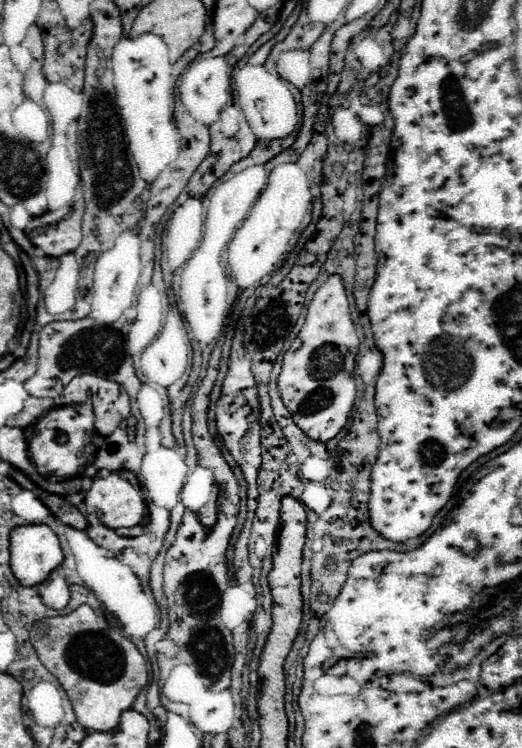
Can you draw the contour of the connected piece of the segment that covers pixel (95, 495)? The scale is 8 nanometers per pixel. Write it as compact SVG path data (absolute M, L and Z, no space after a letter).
M116 472L104 478L96 476L92 488L86 492L84 504L88 514L96 514L104 526L114 530L140 524L146 512L142 492Z

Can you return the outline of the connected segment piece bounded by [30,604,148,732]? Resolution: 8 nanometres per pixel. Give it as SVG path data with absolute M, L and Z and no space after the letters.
M88 604L78 606L70 614L38 620L30 628L30 644L46 670L54 674L66 690L76 720L80 720L88 732L108 732L116 728L120 714L132 706L136 694L148 682L146 660L134 642L122 632L102 628Z

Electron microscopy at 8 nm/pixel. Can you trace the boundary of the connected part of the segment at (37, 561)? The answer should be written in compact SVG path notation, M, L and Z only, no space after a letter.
M24 524L12 528L10 566L24 586L40 584L54 568L62 564L58 536L46 524Z

